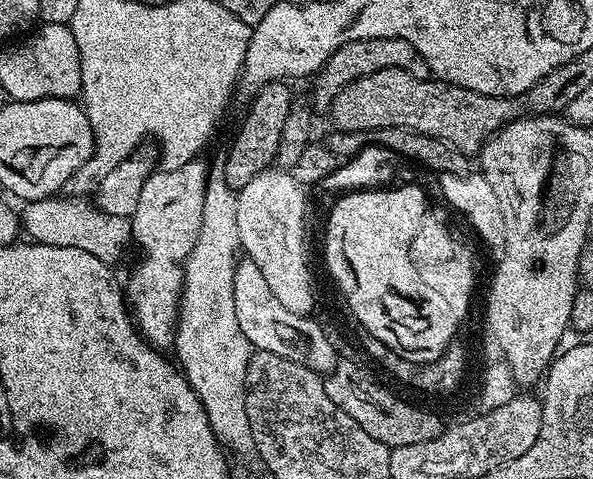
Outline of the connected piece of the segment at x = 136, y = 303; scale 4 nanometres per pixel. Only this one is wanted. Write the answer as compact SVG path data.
M197 157L192 159L186 165L182 165L173 171L165 171L156 169L146 181L146 185L142 185L142 193L138 197L138 209L134 209L134 213L130 217L132 220L132 243L140 246L140 251L144 256L140 259L140 264L136 267L136 272L128 279L128 287L126 283L126 302L130 308L131 314L134 316L134 322L141 335L157 349L168 349L176 342L176 320L180 317L180 294L184 288L184 263L190 257L190 253L194 249L194 241L198 241L198 229L202 229L202 205L206 197L206 185L208 184L208 176L210 168L203 163L203 158Z

